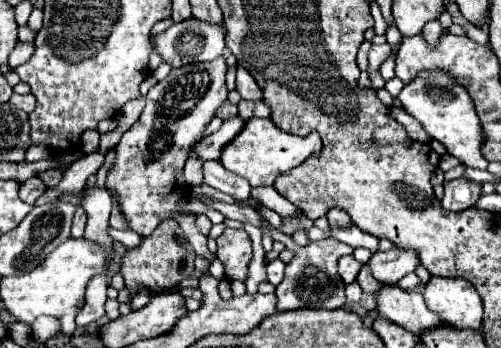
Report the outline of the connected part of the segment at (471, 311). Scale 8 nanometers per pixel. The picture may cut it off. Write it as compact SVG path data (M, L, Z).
M432 277L424 299L430 311L456 329L478 329L482 325L482 299L464 279Z

